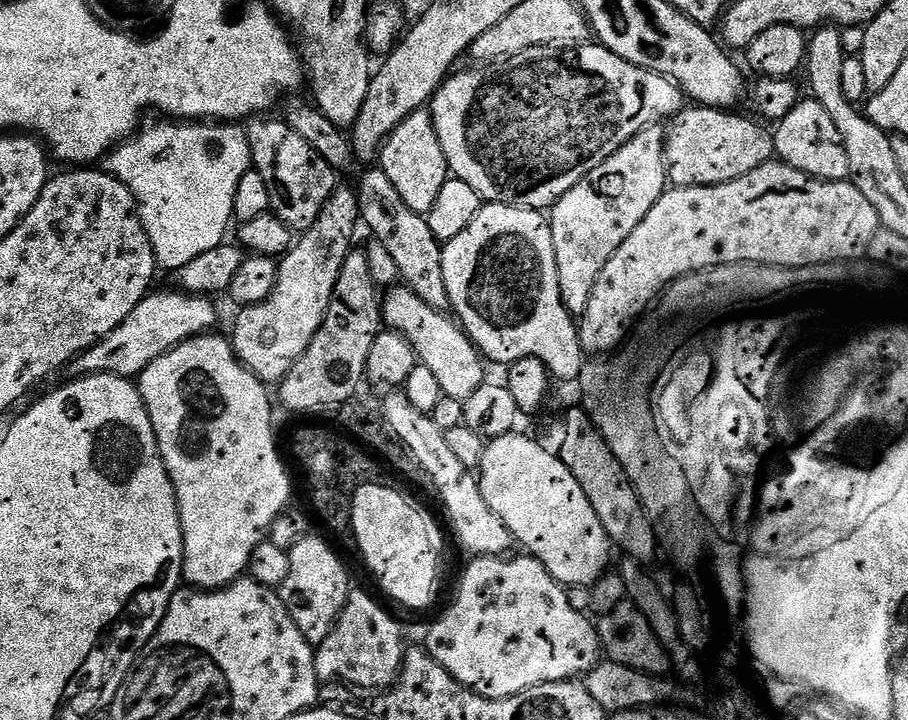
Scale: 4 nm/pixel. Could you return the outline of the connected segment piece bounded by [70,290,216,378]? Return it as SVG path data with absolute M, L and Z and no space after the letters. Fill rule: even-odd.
M185 291L156 292L144 301L115 328L109 336L101 336L95 346L81 352L72 361L71 371L76 374L108 372L112 376L139 377L141 370L154 358L177 348L183 340L205 335L216 324L216 308L207 295L191 295Z

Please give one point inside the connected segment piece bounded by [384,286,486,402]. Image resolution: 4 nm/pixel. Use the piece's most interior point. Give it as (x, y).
(441, 345)

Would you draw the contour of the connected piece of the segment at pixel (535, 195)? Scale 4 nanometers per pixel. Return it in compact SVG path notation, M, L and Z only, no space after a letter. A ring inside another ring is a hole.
M581 42L575 46L527 48L516 56L507 57L506 62L501 63L499 66L485 68L488 68L485 72L480 68L476 68L473 72L460 72L457 76L455 74L449 75L444 83L436 89L430 101L430 111L434 122L434 130L438 134L442 146L442 154L446 154L449 173L455 179L466 182L466 186L474 186L474 190L480 195L481 201L489 204L515 204L537 210L551 209L556 200L570 186L574 186L584 177L584 167L591 165L597 158L603 157L617 141L629 140L638 135L643 128L660 122L656 120L662 119L663 116L665 118L674 117L679 112L683 112L686 107L686 93L671 77L664 76L661 72L650 72L647 68L634 66L630 62L618 58L618 54L614 54L599 42Z

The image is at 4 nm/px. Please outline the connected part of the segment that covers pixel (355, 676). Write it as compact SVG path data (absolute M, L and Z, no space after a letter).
M352 590L328 636L315 649L316 675L321 681L337 676L344 684L388 690L403 669L405 651L399 622L390 613L384 612L383 606L374 597Z

